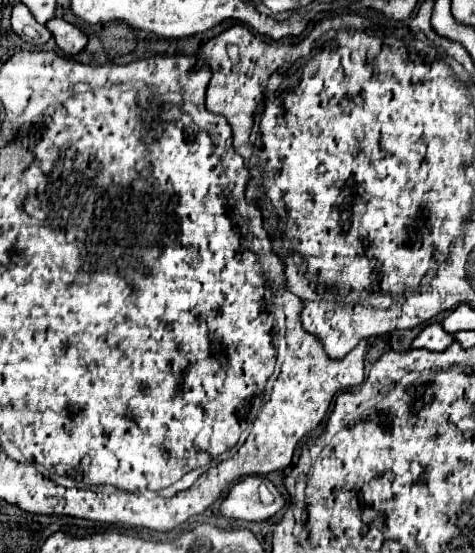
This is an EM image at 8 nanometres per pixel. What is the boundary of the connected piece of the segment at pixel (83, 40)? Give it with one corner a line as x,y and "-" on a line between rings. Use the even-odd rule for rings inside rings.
57,17
49,19
47,29
51,31
51,35
53,35
55,43
59,45
59,49
67,55
77,55
87,45
87,35
81,29
77,29
75,25
71,25
63,19
57,19

